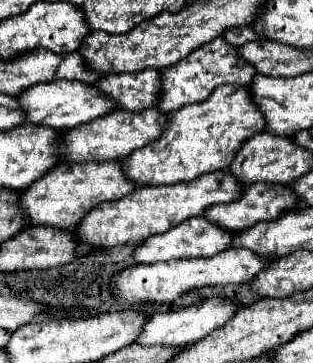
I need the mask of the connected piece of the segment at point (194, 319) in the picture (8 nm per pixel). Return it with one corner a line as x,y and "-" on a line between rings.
206,299
206,301
198,301
190,307
184,309
176,309
176,311
168,311
168,313
154,313
142,327
140,335
136,337
136,343
142,347
152,347
152,345
164,345
164,347
186,347
192,345
196,341
200,341
202,337
206,337
208,333
214,331
214,327
224,325
234,313
236,313
236,303
228,301
228,299

